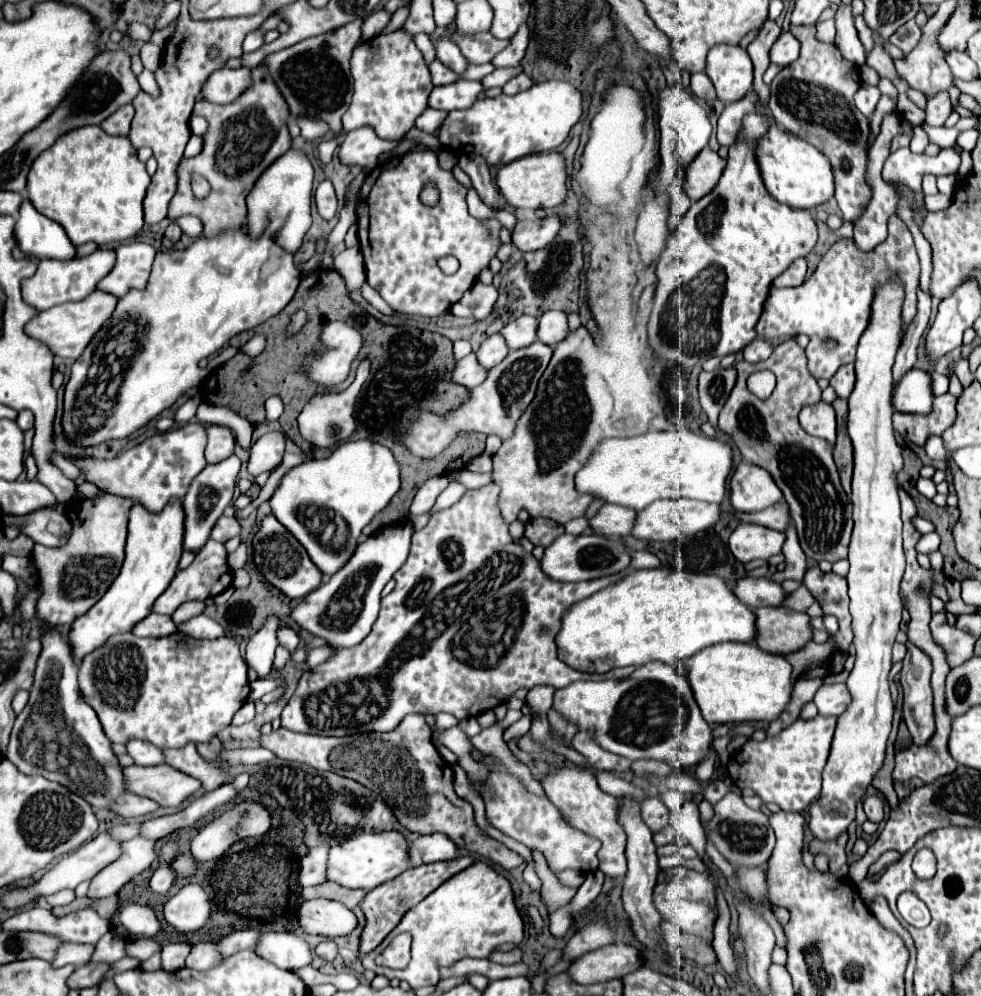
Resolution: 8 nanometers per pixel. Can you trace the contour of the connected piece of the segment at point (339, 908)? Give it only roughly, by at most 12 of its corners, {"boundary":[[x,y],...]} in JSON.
{"boundary":[[303,902],[293,916],[305,934],[345,936],[357,926],[347,906]]}

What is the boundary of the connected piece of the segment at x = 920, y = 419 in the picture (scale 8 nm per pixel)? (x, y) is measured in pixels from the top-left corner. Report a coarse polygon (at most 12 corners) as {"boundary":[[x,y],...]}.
{"boundary":[[937,396],[927,415],[894,412],[893,428],[923,446],[956,418],[957,398]]}

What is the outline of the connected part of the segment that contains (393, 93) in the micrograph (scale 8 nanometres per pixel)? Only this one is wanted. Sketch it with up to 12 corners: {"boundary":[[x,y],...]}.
{"boundary":[[395,30],[357,46],[343,132],[403,138],[427,108],[429,68]]}

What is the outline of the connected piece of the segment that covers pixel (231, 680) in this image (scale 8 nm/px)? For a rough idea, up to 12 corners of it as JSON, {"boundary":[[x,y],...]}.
{"boundary":[[115,634],[79,686],[111,742],[209,742],[251,692],[239,642]]}

